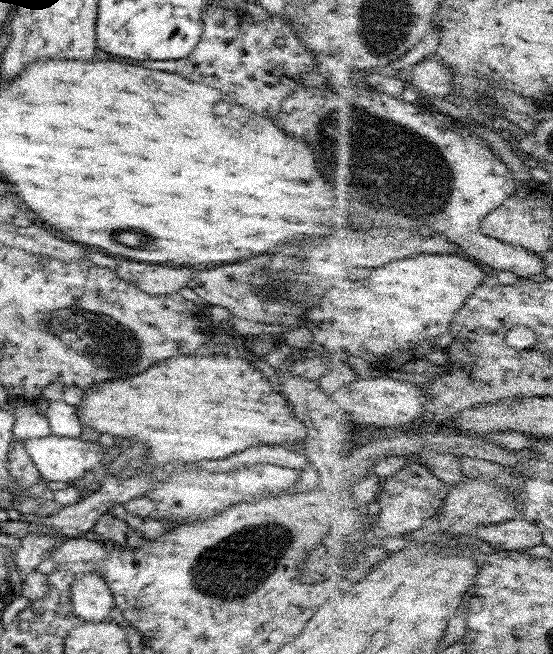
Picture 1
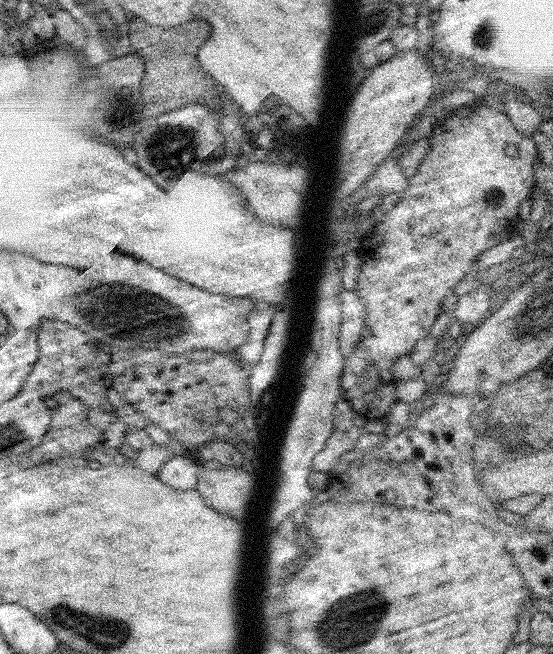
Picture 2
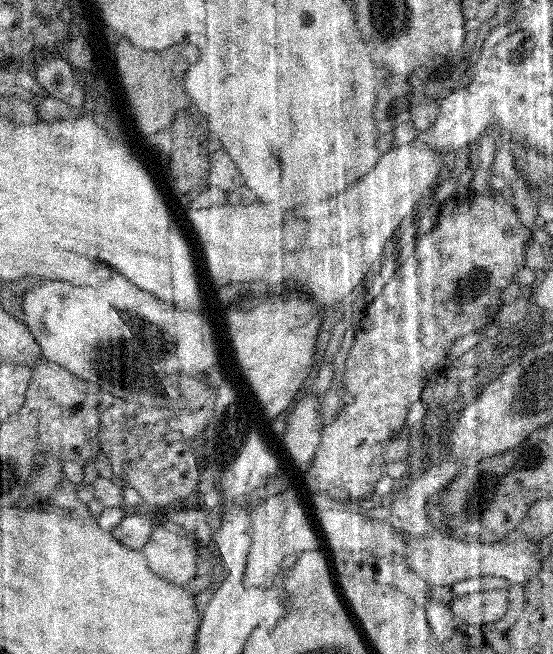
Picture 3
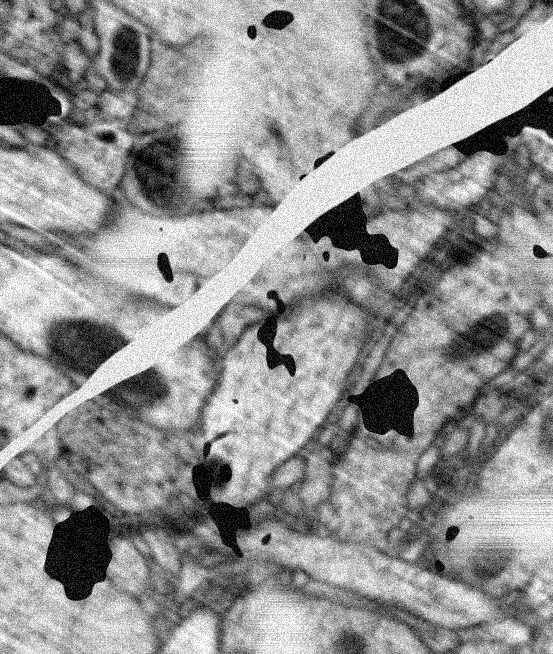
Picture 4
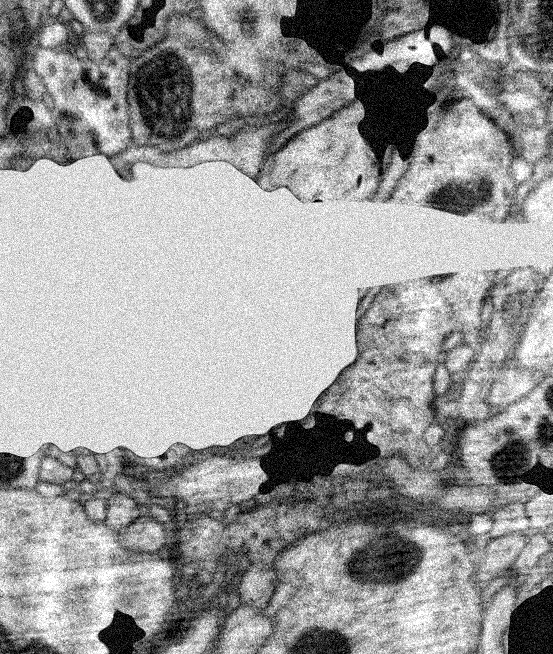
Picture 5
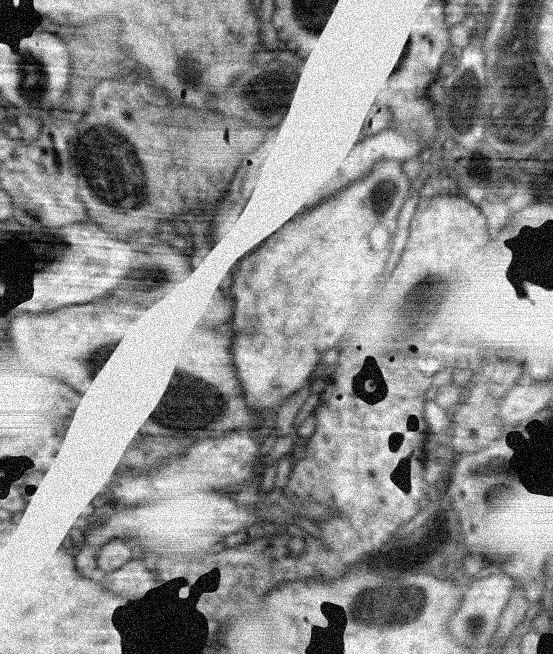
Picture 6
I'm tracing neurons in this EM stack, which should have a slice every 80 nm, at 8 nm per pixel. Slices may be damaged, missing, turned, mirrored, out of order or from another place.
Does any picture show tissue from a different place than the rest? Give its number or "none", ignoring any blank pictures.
1

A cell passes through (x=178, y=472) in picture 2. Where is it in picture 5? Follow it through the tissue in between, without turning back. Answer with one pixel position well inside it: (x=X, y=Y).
(x=122, y=510)

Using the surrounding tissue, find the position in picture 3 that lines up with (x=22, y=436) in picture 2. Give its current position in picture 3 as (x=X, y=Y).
(x=1, y=479)

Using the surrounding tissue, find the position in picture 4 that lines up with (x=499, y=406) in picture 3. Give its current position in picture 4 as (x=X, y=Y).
(x=517, y=455)

